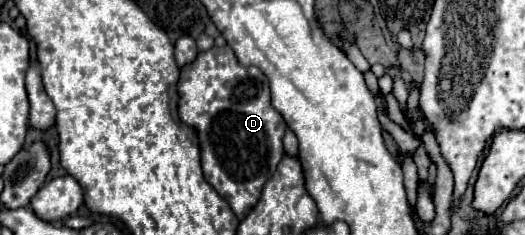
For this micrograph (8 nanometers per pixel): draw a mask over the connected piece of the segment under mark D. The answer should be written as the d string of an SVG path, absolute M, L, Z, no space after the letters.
M228 45L212 47L204 53L198 53L192 65L182 67L178 93L180 93L180 103L178 103L180 119L186 125L194 127L200 137L202 169L206 181L220 193L220 197L224 197L230 203L236 217L244 219L260 199L264 183L276 171L276 165L284 155L282 137L286 131L286 123L270 103L270 87L266 75L258 67L240 65L238 59L234 57L234 51Z

